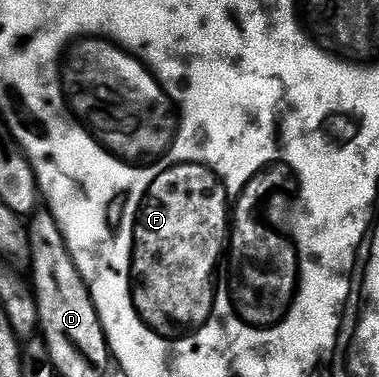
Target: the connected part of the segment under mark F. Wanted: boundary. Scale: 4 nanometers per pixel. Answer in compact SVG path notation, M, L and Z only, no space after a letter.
M202 157L196 159L176 159L173 163L162 161L155 164L145 174L144 184L140 191L140 199L136 199L134 210L132 211L132 235L126 241L126 253L128 254L128 304L132 306L132 315L136 315L136 320L148 335L156 335L156 339L166 341L167 339L185 339L187 335L204 326L204 323L212 315L212 301L214 298L214 286L212 287L212 274L216 271L216 266L220 263L220 254L225 254L226 244L230 239L230 200L228 191L224 187L223 181L218 177L210 165L204 163Z

